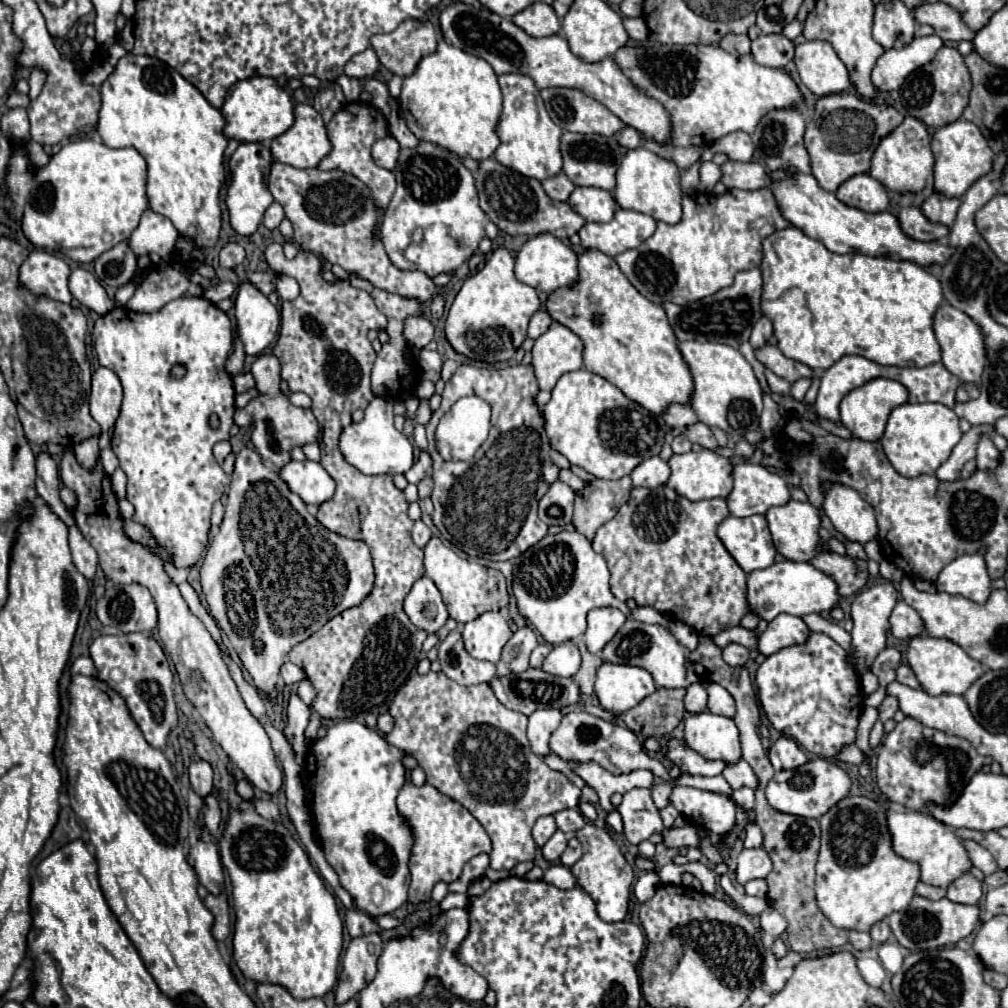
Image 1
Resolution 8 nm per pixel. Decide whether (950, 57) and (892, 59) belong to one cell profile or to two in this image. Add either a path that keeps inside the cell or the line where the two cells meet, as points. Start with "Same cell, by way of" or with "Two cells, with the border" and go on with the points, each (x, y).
Two cells, with the border (899, 90), (907, 75), (910, 75), (914, 70), (934, 59), (938, 50), (946, 44)

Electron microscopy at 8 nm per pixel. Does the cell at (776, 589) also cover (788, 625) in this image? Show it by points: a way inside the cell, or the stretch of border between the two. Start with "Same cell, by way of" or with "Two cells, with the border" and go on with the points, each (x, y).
Two cells, with the border (769, 623), (773, 622), (774, 618), (776, 618), (778, 614), (783, 613), (791, 614), (792, 616), (803, 617)

